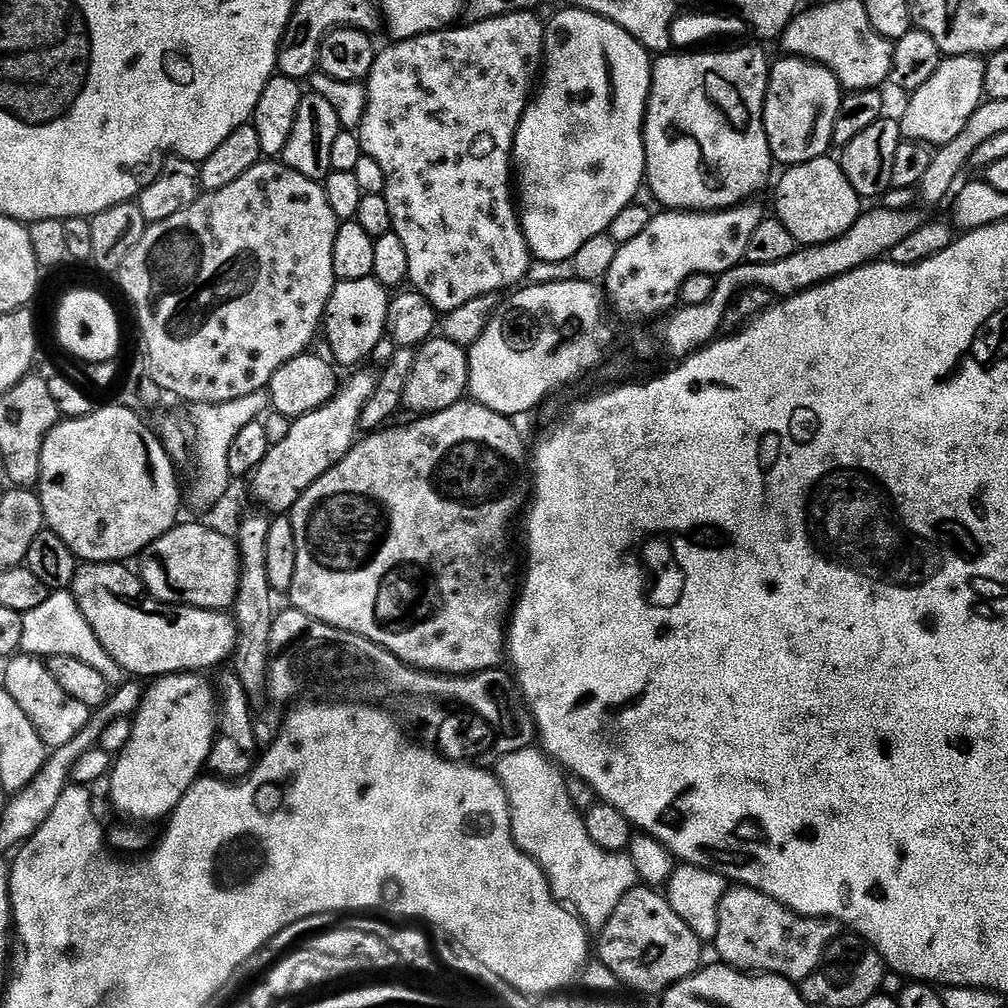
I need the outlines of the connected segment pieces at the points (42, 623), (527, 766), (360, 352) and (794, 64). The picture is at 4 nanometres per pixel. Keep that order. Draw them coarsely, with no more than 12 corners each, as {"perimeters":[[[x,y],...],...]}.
{"perimeters":[[[68,590],[24,613],[20,649],[76,658],[109,686],[123,669]],[[529,746],[496,763],[517,848],[598,934],[637,885],[591,841],[563,773]],[[337,281],[322,330],[352,368],[385,337],[387,287]],[[791,54],[768,74],[764,129],[773,161],[829,151],[842,85]]]}

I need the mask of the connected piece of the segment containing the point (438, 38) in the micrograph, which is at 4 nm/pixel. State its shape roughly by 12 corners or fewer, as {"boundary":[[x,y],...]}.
{"boundary":[[535,11],[389,43],[363,155],[440,314],[523,281]]}

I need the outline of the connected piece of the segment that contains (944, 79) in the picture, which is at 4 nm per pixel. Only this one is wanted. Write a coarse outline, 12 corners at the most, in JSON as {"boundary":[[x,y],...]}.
{"boundary":[[941,59],[903,120],[934,146],[960,135],[985,99],[985,61]]}

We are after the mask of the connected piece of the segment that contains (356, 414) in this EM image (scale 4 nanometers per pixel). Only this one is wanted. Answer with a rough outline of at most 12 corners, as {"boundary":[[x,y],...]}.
{"boundary":[[353,371],[289,423],[250,476],[252,496],[291,513],[357,443],[377,373]]}

